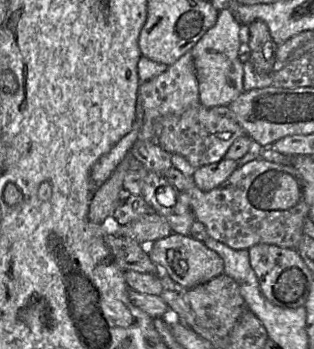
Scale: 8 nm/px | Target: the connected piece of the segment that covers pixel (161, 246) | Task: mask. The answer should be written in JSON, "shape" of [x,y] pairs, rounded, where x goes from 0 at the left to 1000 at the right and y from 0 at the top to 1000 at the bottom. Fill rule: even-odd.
{"shape":[[[545,665],[535,676],[500,685],[471,702],[446,699],[446,705],[462,705],[465,725],[484,751],[500,759],[503,774],[513,777],[516,785],[592,828],[650,811],[701,785],[710,785],[710,748],[704,736],[685,719],[662,711],[646,691],[618,685],[602,673]]]}

